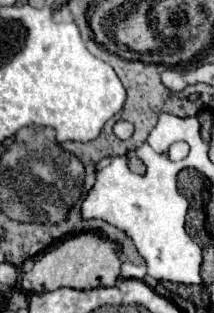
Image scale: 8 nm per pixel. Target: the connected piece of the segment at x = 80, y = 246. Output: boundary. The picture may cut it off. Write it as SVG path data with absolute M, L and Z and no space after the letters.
M80 233L48 251L40 253L34 267L22 277L26 293L46 293L62 287L70 289L98 289L112 287L120 275L120 259L116 257L116 243L98 237L96 233Z

